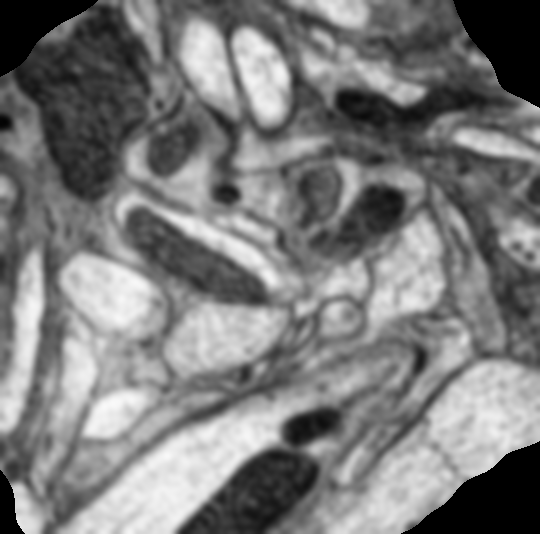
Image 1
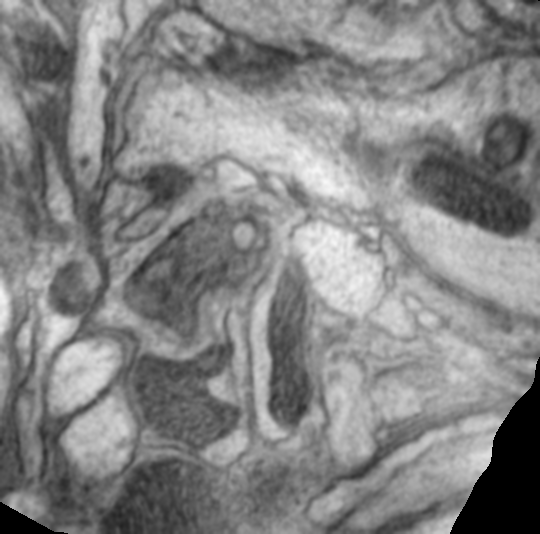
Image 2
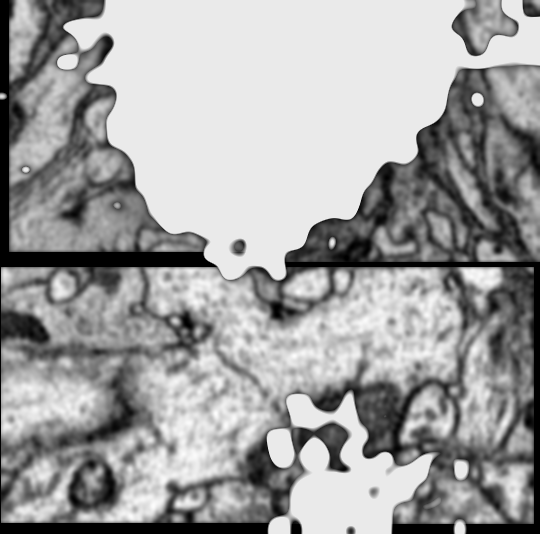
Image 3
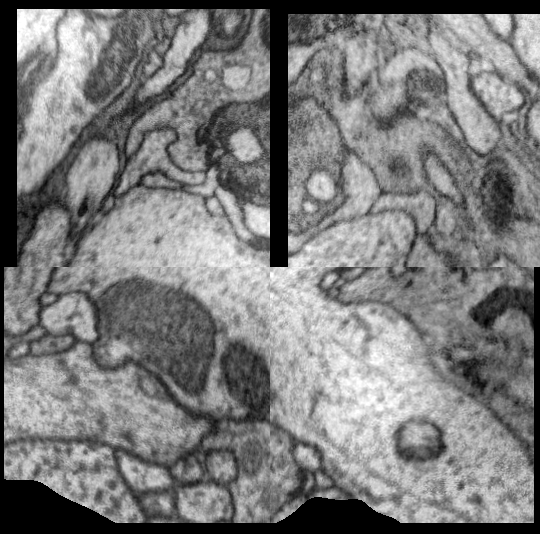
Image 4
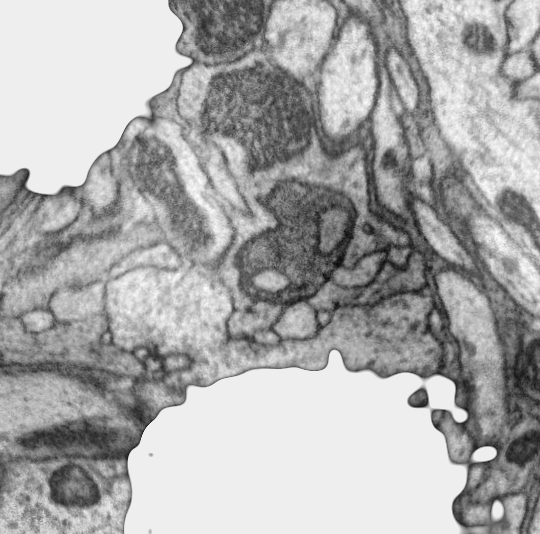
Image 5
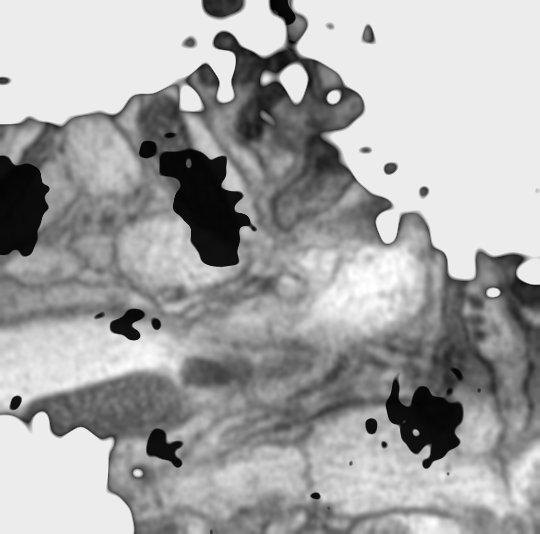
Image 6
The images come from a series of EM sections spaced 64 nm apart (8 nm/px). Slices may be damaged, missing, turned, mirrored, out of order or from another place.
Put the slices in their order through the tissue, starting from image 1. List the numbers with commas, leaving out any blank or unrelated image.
1, 6, 2, 5, 3, 4

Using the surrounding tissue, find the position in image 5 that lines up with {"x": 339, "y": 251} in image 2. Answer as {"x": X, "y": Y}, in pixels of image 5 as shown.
{"x": 175, "y": 320}

